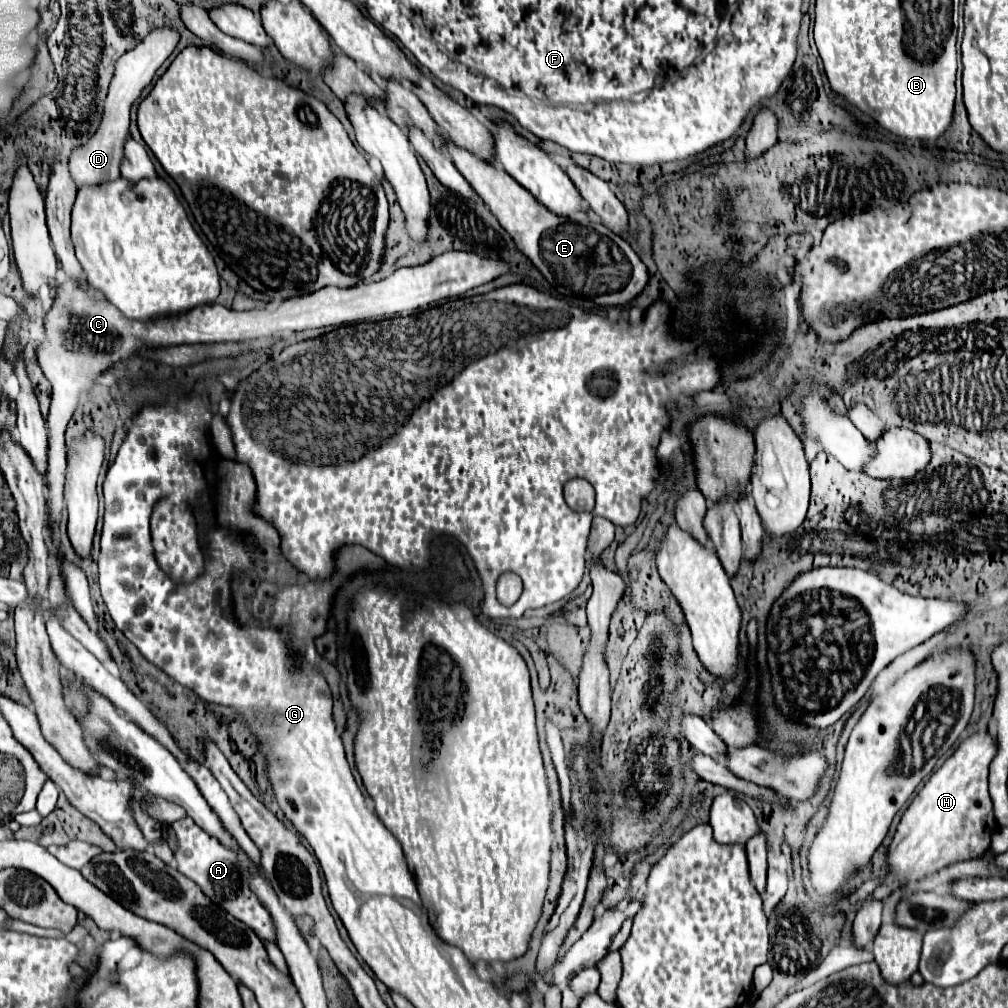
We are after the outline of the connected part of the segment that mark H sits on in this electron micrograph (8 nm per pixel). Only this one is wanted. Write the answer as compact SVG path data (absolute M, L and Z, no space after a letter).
M976 732L960 742L950 758L930 776L902 814L888 850L888 868L906 882L928 876L942 866L980 856L990 848L996 818L988 794L988 766L996 756L996 740L990 732Z

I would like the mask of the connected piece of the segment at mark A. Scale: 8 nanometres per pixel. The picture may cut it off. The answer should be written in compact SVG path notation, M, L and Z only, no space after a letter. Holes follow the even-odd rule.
M188 816L182 818L182 820L172 822L172 830L174 830L176 840L178 840L178 850L174 854L176 856L176 862L178 862L178 872L182 872L184 876L188 876L190 880L194 880L202 888L204 896L210 902L214 902L224 912L232 914L236 920L240 920L246 926L250 926L260 940L268 940L268 942L278 944L274 920L272 920L268 908L254 894L254 890L250 886L248 866L238 860L236 852L230 850L230 848L226 848L216 836L204 832ZM240 864L242 864L242 872L240 872Z

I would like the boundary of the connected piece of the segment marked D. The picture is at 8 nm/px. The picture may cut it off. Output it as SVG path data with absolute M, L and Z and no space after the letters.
M166 26L152 28L140 44L136 44L132 50L124 52L116 60L100 126L84 144L74 146L70 154L70 174L76 182L76 188L84 184L102 184L106 180L120 178L120 160L124 156L122 142L126 140L128 126L130 126L130 108L140 98L140 92L150 84L152 76L162 66L162 62L172 54L178 40L180 40L180 34L174 28L166 28Z

